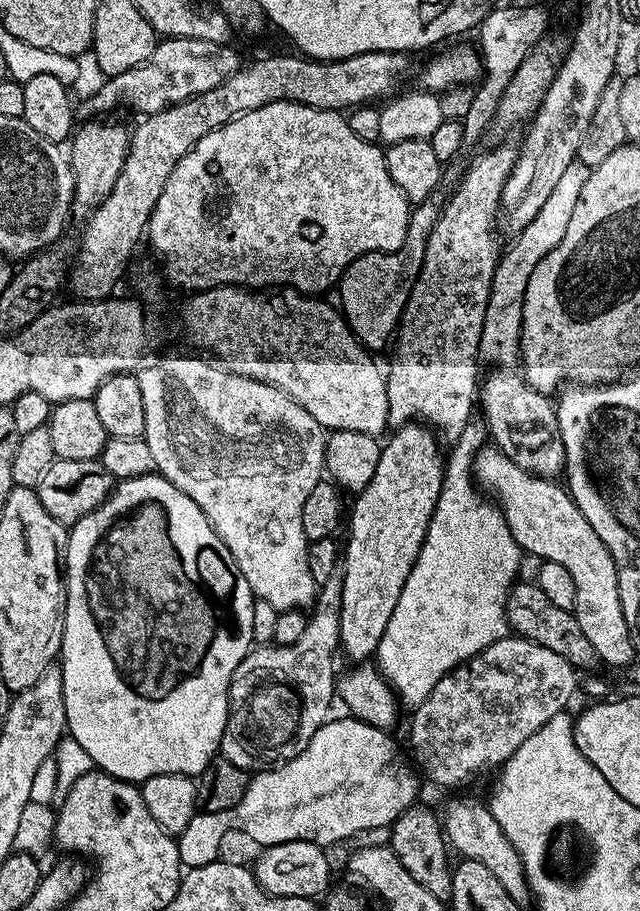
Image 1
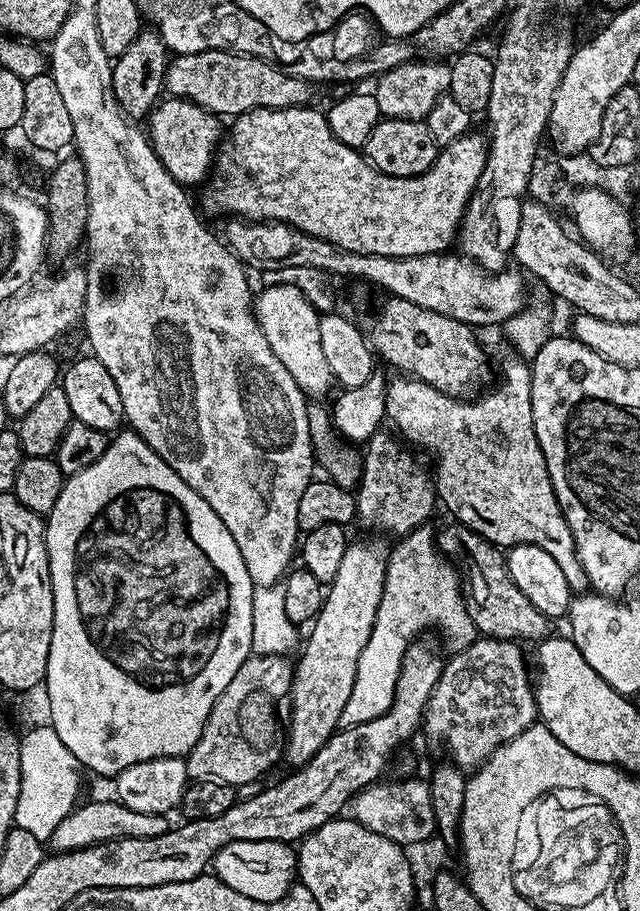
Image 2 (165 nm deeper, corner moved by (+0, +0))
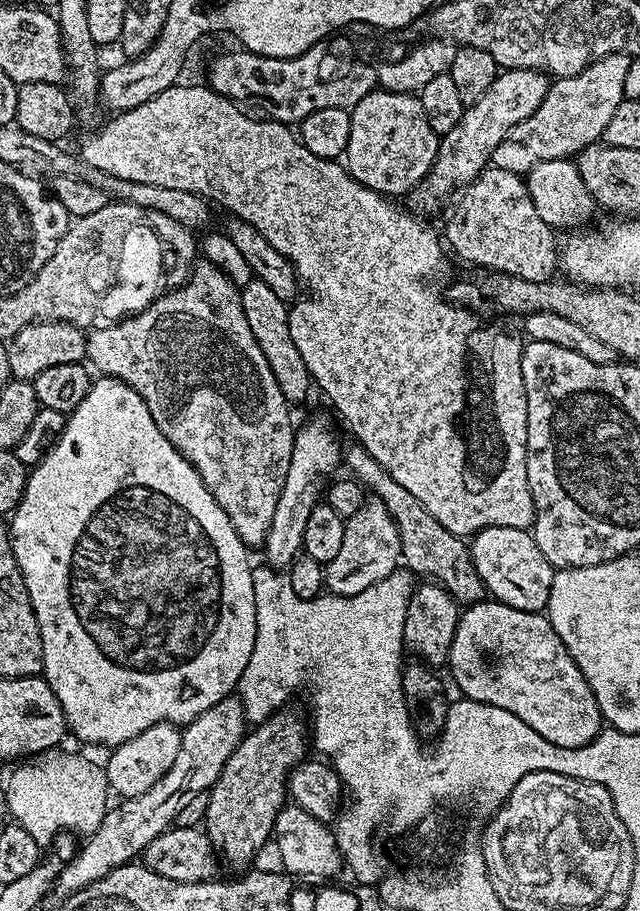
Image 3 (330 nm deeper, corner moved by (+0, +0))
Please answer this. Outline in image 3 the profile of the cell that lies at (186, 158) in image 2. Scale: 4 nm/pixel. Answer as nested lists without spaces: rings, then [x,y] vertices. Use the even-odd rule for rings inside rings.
[[[177,82],[171,88],[162,90],[162,94],[150,98],[150,102],[142,102],[142,106],[134,106],[134,110],[113,115],[110,118],[112,120],[81,142],[79,157],[90,166],[118,178],[189,191],[204,197],[213,205],[221,204],[225,213],[250,222],[250,226],[254,226],[254,230],[258,230],[258,234],[262,234],[262,238],[266,238],[266,242],[270,242],[270,246],[274,246],[278,254],[282,254],[293,264],[299,283],[303,287],[305,284],[312,291],[312,296],[301,295],[289,307],[290,335],[306,362],[315,387],[320,387],[328,395],[337,414],[356,435],[355,443],[368,451],[388,471],[390,478],[394,478],[394,482],[399,482],[403,488],[410,490],[410,494],[414,494],[414,498],[418,498],[418,502],[422,502],[422,506],[426,506],[426,510],[430,510],[430,514],[434,514],[434,518],[438,518],[438,522],[442,522],[442,526],[446,526],[446,530],[450,530],[455,536],[468,538],[490,526],[531,529],[536,511],[534,498],[530,494],[530,482],[526,478],[526,386],[522,382],[525,341],[521,333],[517,329],[516,333],[512,328],[503,328],[500,324],[483,324],[476,317],[479,315],[475,311],[449,302],[446,296],[444,301],[444,296],[440,293],[440,279],[443,278],[448,264],[444,261],[446,248],[442,243],[441,233],[439,236],[430,225],[423,224],[414,213],[399,208],[396,205],[399,203],[393,202],[389,197],[381,196],[359,184],[343,163],[312,154],[289,125],[249,114],[241,105],[232,103],[212,88],[200,84]]]

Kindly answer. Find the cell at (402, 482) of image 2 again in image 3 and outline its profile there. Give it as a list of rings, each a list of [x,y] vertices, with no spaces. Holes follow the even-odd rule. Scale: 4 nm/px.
[[[375,498],[365,499],[355,514],[345,519],[338,558],[333,558],[324,565],[325,589],[334,596],[362,594],[366,586],[374,586],[374,582],[382,582],[382,578],[397,571],[401,560],[398,526],[394,518],[382,501]]]

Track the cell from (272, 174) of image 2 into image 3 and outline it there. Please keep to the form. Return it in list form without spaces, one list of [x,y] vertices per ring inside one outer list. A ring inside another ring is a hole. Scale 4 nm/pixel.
[[[509,68],[497,74],[490,90],[486,90],[486,94],[478,98],[478,102],[465,107],[458,126],[440,137],[434,166],[418,189],[421,206],[428,212],[434,211],[456,187],[459,189],[471,184],[489,167],[498,144],[514,126],[530,118],[538,110],[538,106],[546,98],[549,85],[549,77],[545,73],[537,72],[535,68]]]

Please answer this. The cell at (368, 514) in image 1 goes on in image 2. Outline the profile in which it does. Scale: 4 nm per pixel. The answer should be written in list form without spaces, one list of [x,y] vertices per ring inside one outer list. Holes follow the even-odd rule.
[[[356,540],[348,545],[338,566],[338,578],[327,585],[324,605],[307,629],[304,653],[294,664],[292,673],[292,714],[288,717],[286,743],[282,756],[292,766],[310,762],[318,750],[341,727],[342,710],[350,702],[354,678],[358,674],[358,658],[370,642],[374,618],[378,612],[382,590],[386,584],[389,545],[380,540]]]

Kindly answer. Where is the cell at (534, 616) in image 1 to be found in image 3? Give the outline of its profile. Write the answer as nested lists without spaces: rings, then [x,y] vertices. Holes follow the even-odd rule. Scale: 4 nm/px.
[[[357,444],[350,446],[344,452],[345,467],[350,468],[349,473],[365,489],[371,492],[372,488],[371,495],[382,501],[394,518],[398,526],[400,555],[407,571],[441,584],[461,606],[479,604],[485,599],[486,589],[472,561],[469,545],[461,537],[446,530],[446,526],[442,526],[442,522],[438,522],[438,518],[434,518],[434,514],[430,514],[430,510],[426,510],[426,506],[422,506],[422,502],[418,502],[418,498],[414,498],[410,490],[403,488],[399,482],[394,482],[394,478],[390,478],[388,471],[368,451]]]

